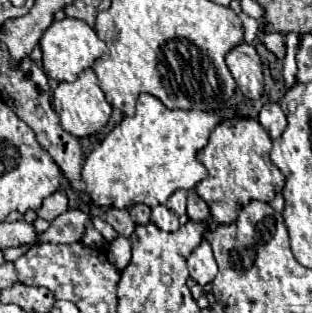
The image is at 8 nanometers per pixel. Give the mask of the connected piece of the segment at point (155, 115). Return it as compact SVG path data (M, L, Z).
M143 93L137 99L137 113L133 117L123 117L121 123L113 127L113 131L87 155L81 179L85 181L85 201L97 207L115 207L115 209L131 209L137 203L145 203L147 207L165 205L167 199L177 189L193 189L199 181L207 177L207 169L197 161L197 151L207 145L209 133L217 123L223 121L219 111L215 113L201 113L201 111L181 111L181 109L167 109L157 97Z

